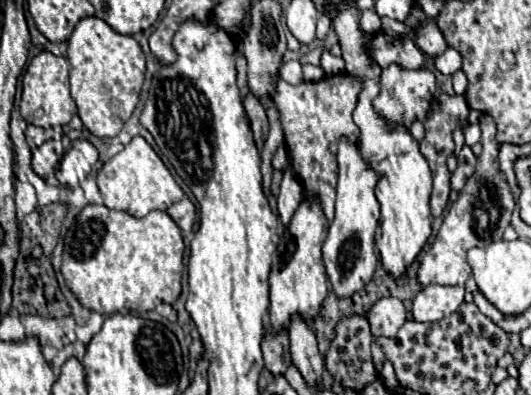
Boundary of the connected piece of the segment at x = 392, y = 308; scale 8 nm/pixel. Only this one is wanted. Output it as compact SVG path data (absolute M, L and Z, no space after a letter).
M384 297L384 299L378 299L370 307L368 321L370 321L374 337L380 337L380 335L392 337L404 325L404 321L406 321L406 309L404 309L400 299L396 299L396 297Z

